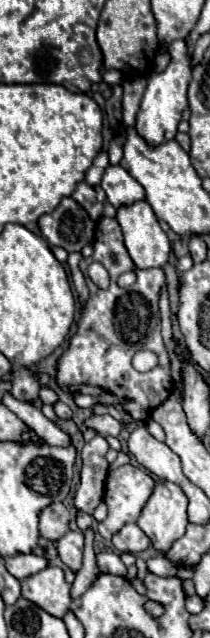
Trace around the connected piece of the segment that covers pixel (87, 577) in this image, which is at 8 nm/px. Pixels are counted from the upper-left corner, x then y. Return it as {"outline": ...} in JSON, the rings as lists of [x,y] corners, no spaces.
{"outline":[[[86,532],[86,546],[84,546],[84,560],[82,560],[82,568],[76,572],[76,580],[72,584],[72,598],[80,598],[90,584],[98,578],[100,570],[96,566],[96,558],[94,558],[94,550],[92,550],[92,532]]]}

